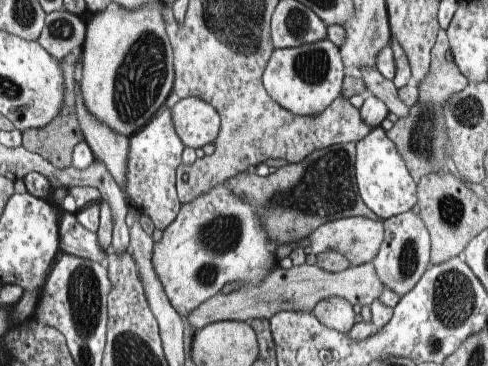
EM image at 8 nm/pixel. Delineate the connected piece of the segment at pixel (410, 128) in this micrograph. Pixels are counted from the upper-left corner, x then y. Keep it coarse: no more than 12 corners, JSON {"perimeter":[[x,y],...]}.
{"perimeter":[[446,30],[431,50],[417,103],[387,137],[418,184],[450,173],[443,105],[469,83]]}

